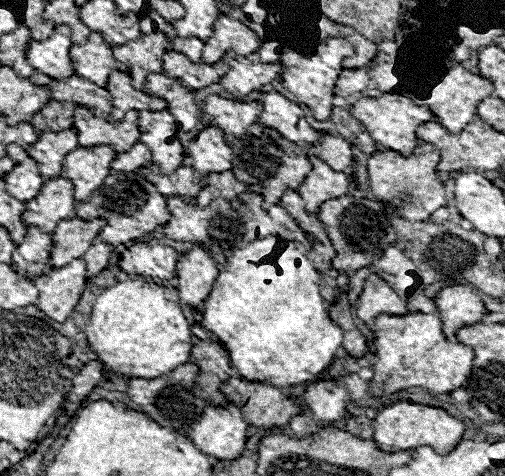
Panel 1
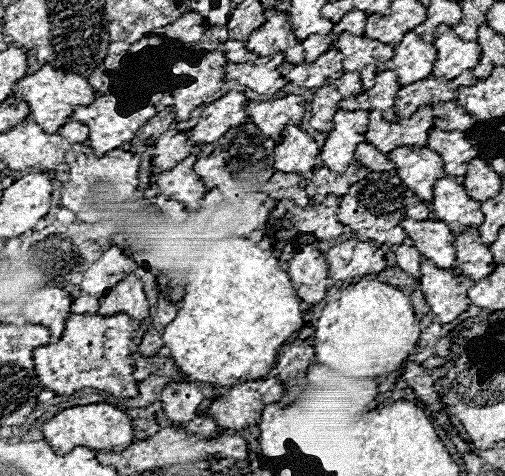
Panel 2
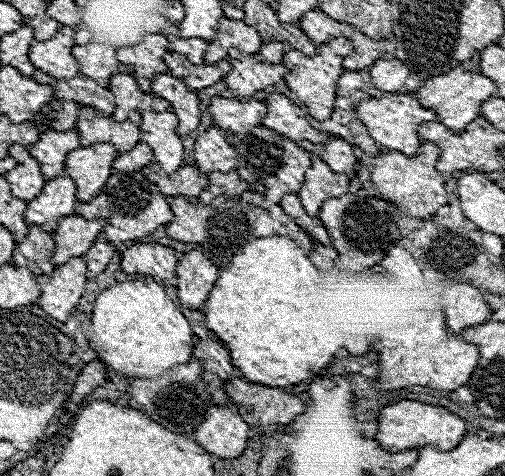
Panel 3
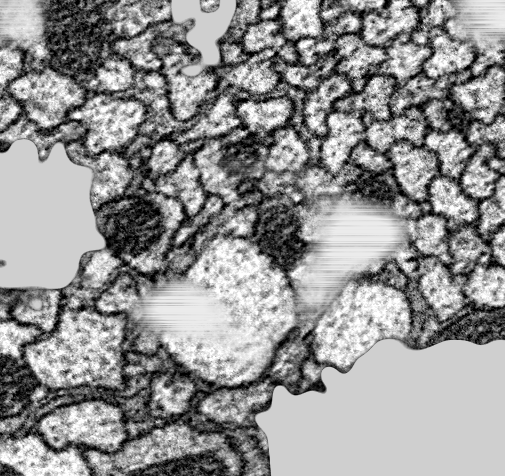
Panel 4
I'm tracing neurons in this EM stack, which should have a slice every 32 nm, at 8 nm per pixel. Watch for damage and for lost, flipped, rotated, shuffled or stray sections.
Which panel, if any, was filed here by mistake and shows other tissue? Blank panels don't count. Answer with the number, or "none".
none

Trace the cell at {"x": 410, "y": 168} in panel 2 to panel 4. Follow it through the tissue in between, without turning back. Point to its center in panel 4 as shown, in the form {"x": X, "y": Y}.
{"x": 412, "y": 169}

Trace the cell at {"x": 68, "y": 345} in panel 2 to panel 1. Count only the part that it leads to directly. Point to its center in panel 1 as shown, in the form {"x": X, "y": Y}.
{"x": 412, "y": 352}

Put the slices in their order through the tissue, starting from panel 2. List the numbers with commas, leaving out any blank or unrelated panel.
2, 1, 3, 4

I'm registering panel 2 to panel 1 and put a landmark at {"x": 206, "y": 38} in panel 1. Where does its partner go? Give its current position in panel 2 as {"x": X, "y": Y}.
{"x": 298, "y": 38}

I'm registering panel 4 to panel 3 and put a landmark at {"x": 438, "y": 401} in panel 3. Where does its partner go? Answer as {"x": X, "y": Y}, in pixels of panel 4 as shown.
{"x": 66, "y": 401}

